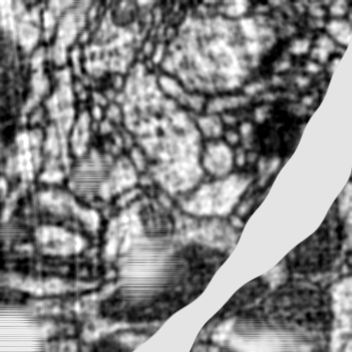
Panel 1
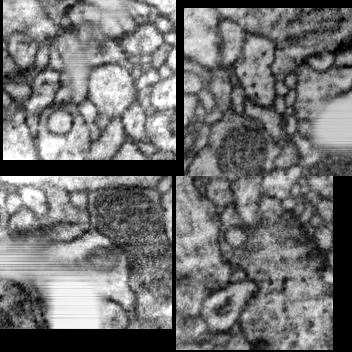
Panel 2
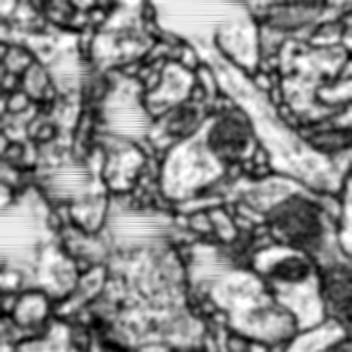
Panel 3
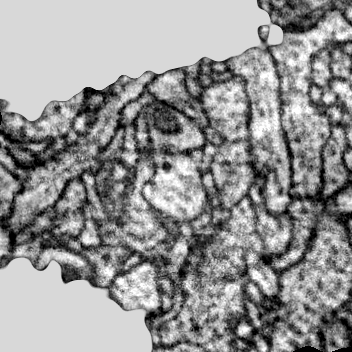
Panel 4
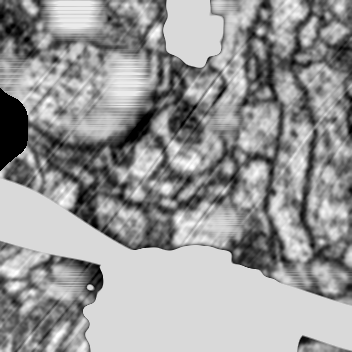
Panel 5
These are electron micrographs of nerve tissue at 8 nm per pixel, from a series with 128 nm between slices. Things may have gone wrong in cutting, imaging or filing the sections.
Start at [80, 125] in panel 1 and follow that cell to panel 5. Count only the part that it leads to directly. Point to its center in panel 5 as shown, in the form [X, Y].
[332, 34]

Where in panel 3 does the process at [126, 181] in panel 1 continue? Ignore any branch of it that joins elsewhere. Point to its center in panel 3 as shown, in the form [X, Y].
[178, 83]

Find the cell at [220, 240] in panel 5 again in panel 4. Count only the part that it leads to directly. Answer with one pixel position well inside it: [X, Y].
[176, 193]

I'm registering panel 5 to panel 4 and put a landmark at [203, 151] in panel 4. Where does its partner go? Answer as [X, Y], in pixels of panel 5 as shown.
[229, 175]

